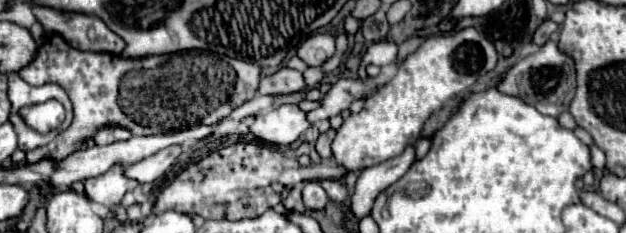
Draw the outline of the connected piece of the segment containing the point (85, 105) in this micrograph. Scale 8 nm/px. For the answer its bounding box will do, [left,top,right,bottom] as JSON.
[18,34,148,164]

